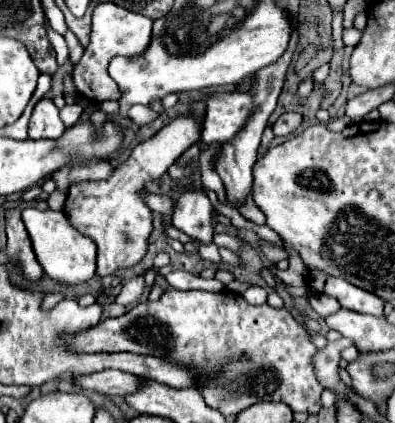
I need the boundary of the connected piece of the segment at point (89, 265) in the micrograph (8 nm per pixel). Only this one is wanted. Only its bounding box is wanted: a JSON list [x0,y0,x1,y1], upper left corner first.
[23,207,95,287]

